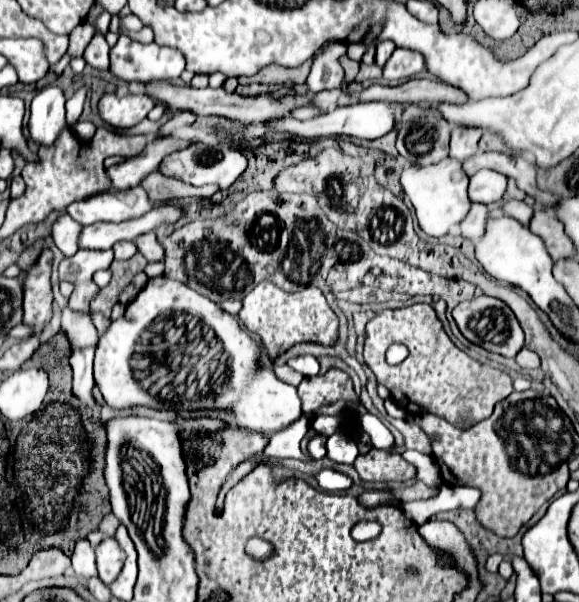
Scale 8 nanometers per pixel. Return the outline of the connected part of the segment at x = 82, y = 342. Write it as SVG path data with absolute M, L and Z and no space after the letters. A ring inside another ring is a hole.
M68 305L62 309L62 329L70 341L72 349L94 347L98 343L98 331L92 323L90 313L74 311Z

